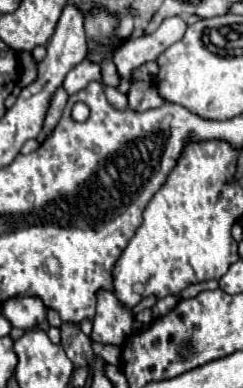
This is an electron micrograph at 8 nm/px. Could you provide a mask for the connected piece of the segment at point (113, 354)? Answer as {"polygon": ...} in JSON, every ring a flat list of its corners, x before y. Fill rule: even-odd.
{"polygon":[[92,341,92,349,94,353,94,359,102,358,107,363,112,365,119,365,121,348,115,345,97,343]]}

